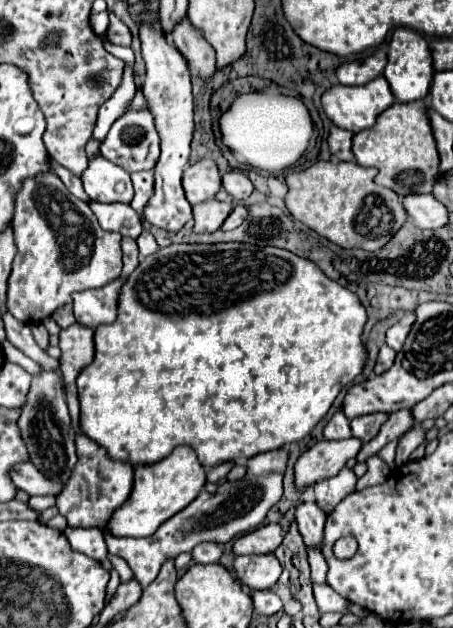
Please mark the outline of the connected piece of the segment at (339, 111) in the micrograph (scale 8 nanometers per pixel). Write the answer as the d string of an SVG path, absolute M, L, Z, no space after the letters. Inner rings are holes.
M383 76L367 82L367 86L343 86L343 84L337 84L337 86L331 86L329 90L325 90L325 94L321 96L325 116L335 126L351 130L351 132L365 130L365 128L353 128L353 126L369 126L371 128L375 124L375 118L385 108L389 108L393 102L395 102L395 96L393 96L393 92L391 92L391 88L389 88L389 84L387 84L387 80Z

